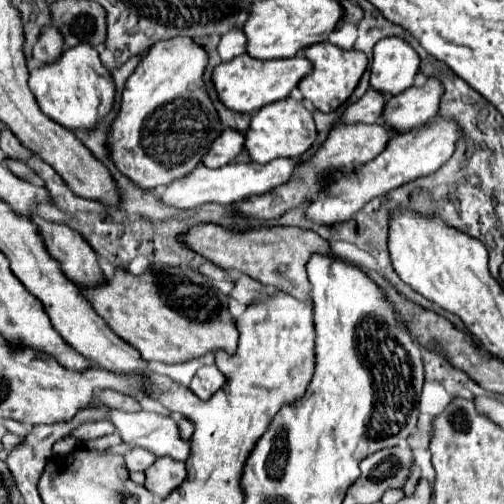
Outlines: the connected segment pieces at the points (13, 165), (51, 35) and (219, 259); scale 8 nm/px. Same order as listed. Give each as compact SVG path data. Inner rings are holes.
M3 159L5 161L5 165L11 169L11 173L15 173L17 177L21 177L21 179L25 179L27 175L33 175L35 171L29 167L29 165L25 165L23 161L17 161L17 159Z
M53 25L45 27L37 45L33 47L33 59L39 63L47 63L55 61L59 53L63 53L63 37L59 37L59 31Z
M197 223L191 231L181 235L181 243L195 253L213 261L221 269L233 269L257 279L263 285L273 285L301 301L309 299L309 279L305 265L313 253L331 253L329 243L317 233L301 227L259 227L247 231L235 231L219 223Z

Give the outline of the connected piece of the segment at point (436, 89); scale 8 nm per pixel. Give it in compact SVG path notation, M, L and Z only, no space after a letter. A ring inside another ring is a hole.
M427 77L423 87L411 87L395 97L389 97L383 111L383 121L401 133L421 127L439 113L441 97L443 85L439 85L435 77Z

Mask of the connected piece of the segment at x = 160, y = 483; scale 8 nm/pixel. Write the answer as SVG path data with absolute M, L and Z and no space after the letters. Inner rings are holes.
M159 457L147 471L145 487L159 497L167 497L175 487L179 487L185 479L185 463L175 461L171 457Z

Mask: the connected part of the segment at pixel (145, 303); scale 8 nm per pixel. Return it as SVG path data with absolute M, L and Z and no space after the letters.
M117 267L113 279L93 287L79 287L79 293L109 323L111 331L133 345L145 361L173 365L201 357L207 351L225 349L235 353L237 349L239 333L227 311L227 297L197 271L149 267L145 273L133 275L129 269Z

